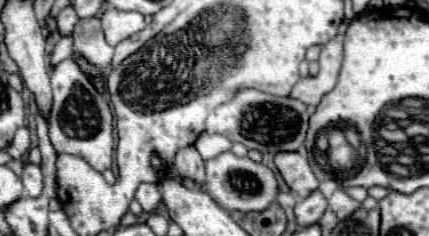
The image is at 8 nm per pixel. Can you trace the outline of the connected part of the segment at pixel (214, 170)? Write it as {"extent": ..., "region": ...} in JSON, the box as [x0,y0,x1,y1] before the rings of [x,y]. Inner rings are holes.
{"extent":[204,151,278,211],"region":[[[226,151],[214,159],[206,161],[206,185],[204,191],[228,211],[264,211],[278,197],[278,181],[262,163],[252,161],[250,157],[236,157],[232,151]]]}

